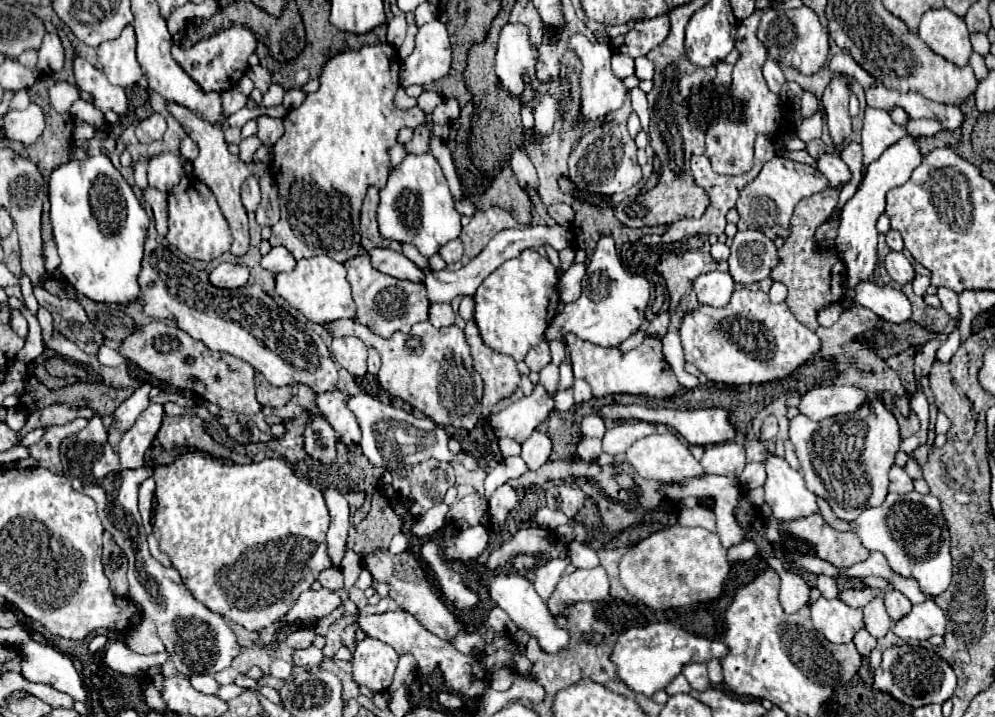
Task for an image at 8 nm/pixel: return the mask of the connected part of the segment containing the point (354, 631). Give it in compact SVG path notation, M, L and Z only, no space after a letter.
M350 624L350 626L346 626L346 628L342 630L342 642L344 642L344 646L350 648L350 650L354 650L356 644L358 644L362 638L366 638L366 634L364 634L356 624Z

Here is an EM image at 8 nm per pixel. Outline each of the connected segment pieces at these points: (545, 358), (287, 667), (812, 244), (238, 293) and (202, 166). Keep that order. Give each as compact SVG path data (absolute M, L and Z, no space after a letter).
M542 340L540 344L536 344L536 346L528 352L528 356L524 358L524 362L528 364L528 368L530 368L532 372L540 372L540 370L550 362L548 342L546 342L546 340Z
M272 660L272 664L270 664L270 674L272 676L282 678L282 680L288 680L290 678L290 672L292 672L292 664L288 664L284 660Z
M826 186L826 190L798 202L788 226L788 236L784 238L784 244L778 248L780 262L772 268L770 276L774 282L782 282L788 288L786 304L790 312L810 330L816 330L820 326L818 312L824 306L840 302L846 294L846 266L840 254L834 248L826 248L816 242L818 226L834 218L834 210L838 208L838 196L840 190Z
M154 238L146 240L142 272L138 280L144 294L144 312L148 316L156 320L174 320L178 328L204 342L210 350L228 352L250 362L270 384L294 386L302 382L318 394L336 390L338 370L320 334L306 322L292 318L292 314L278 306L278 302L260 284L242 286L236 290L216 288L208 280L206 272L180 260Z
M168 104L168 110L170 110L170 114L182 124L182 128L188 132L188 136L190 136L190 138L198 144L198 148L200 148L198 158L192 162L192 166L194 166L194 176L200 178L200 182L204 182L204 184L212 190L212 194L214 194L214 198L216 198L216 202L218 202L224 218L228 220L228 226L230 226L230 230L232 230L232 238L234 238L230 252L232 252L234 256L246 254L250 236L248 236L248 216L246 216L246 210L244 210L244 206L242 206L242 202L240 202L240 184L244 182L244 178L248 178L248 176L254 174L254 172L252 172L252 166L246 164L246 162L242 162L238 156L234 156L234 154L228 152L226 142L224 142L224 132L222 132L220 128L216 128L216 126L212 126L210 122L202 120L200 116L196 116L194 112L190 112L190 110L184 108L184 106Z

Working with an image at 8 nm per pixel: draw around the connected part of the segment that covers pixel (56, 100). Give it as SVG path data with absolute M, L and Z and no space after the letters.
M58 82L50 88L50 102L54 106L56 112L60 114L68 114L70 112L70 106L80 98L78 90L66 82Z

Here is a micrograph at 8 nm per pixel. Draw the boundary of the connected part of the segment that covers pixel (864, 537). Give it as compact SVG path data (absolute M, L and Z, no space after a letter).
M918 492L888 494L884 504L878 508L866 508L854 522L850 522L850 526L868 550L878 550L886 556L890 568L896 574L916 578L924 594L936 598L948 588L952 578L950 536L944 514L940 510L940 500L936 496L924 496Z

